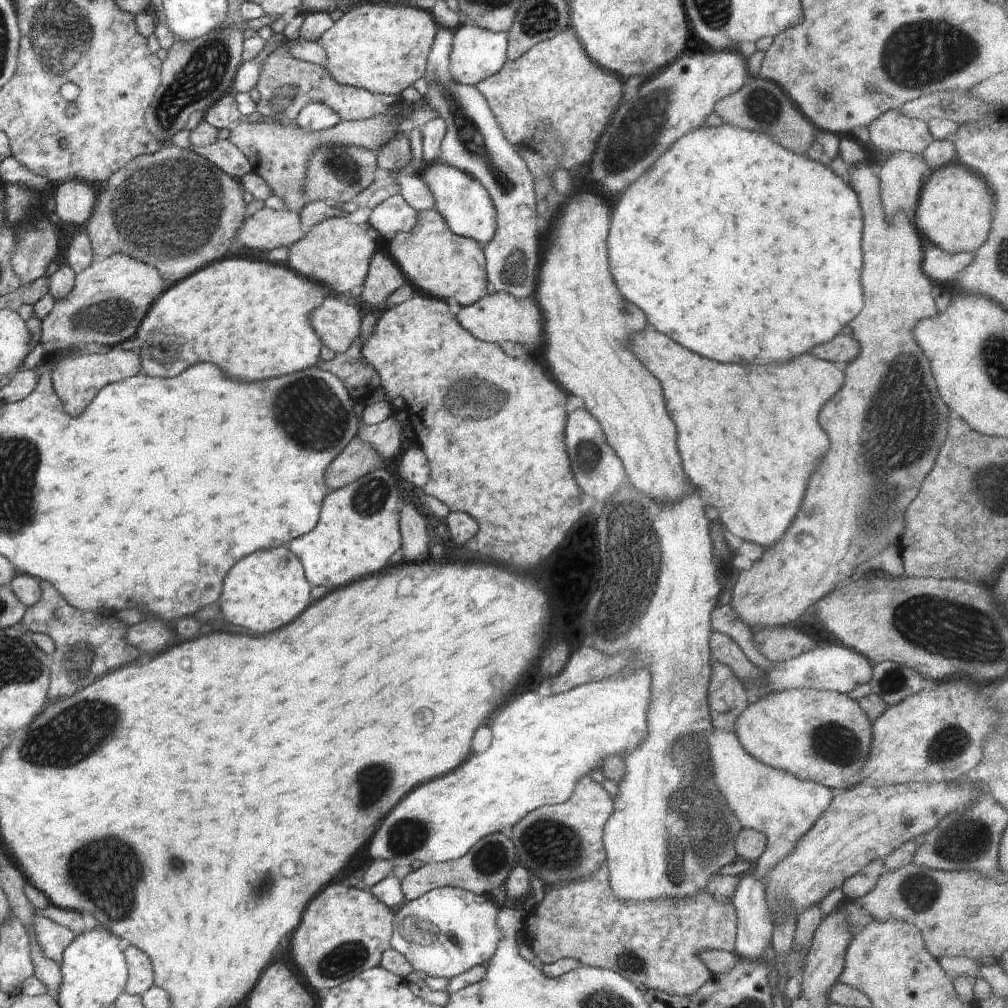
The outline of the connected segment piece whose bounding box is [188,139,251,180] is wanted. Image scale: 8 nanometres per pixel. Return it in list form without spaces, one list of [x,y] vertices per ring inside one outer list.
[[[218,139],[208,146],[188,147],[197,155],[203,156],[207,161],[214,163],[222,172],[229,174],[232,178],[241,179],[251,171],[251,162],[240,149],[228,139]]]

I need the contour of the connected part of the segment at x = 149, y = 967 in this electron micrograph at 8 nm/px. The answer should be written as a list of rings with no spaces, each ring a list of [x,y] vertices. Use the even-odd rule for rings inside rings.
[[[130,945],[125,950],[129,961],[129,984],[126,992],[131,995],[141,995],[153,985],[153,963],[149,955],[142,949]]]

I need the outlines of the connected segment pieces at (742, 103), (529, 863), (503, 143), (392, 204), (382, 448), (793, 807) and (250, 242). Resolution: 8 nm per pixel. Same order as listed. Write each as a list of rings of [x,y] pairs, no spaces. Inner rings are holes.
[[[750,74],[742,88],[718,101],[713,111],[726,124],[766,133],[775,141],[778,140],[780,146],[803,155],[812,144],[814,133],[820,131],[774,81]]]
[[[590,776],[581,778],[566,802],[538,807],[513,826],[511,839],[516,847],[520,866],[528,869],[530,874],[538,876],[544,882],[545,888],[563,887],[570,882],[576,882],[578,878],[588,878],[607,860],[603,845],[603,828],[613,810],[614,798],[608,791]]]
[[[440,26],[430,52],[427,56],[425,66],[425,81],[427,82],[426,100],[431,108],[438,111],[440,117],[447,124],[447,131],[441,142],[440,152],[437,160],[446,162],[450,166],[464,171],[488,191],[492,202],[497,210],[497,227],[494,236],[489,242],[478,243],[486,259],[487,270],[487,292],[506,292],[514,298],[523,299],[535,296],[538,270],[538,250],[536,250],[536,238],[538,234],[539,214],[537,213],[537,200],[535,195],[535,184],[524,159],[515,152],[506,137],[503,135],[502,127],[497,123],[491,113],[486,99],[474,86],[463,85],[453,79],[449,66],[450,56],[453,48],[453,36],[455,29]]]
[[[398,192],[372,209],[368,224],[374,235],[393,240],[395,234],[410,232],[417,218],[418,212]]]
[[[396,415],[390,416],[381,423],[366,424],[360,421],[356,437],[372,445],[382,462],[390,462],[402,448],[402,436],[414,437],[409,423],[402,424]]]
[[[712,728],[707,738],[713,766],[714,786],[744,829],[754,829],[767,836],[767,852],[760,855],[751,870],[766,886],[769,870],[789,855],[822,811],[833,801],[835,790],[817,782],[805,781],[786,771],[754,760],[733,732]]]
[[[265,206],[244,219],[235,238],[248,250],[268,253],[279,246],[293,245],[305,234],[297,211]]]

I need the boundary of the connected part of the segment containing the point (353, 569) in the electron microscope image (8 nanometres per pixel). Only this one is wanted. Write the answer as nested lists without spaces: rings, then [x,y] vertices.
[[[380,465],[366,476],[335,491],[330,491],[324,497],[318,524],[308,534],[303,534],[288,544],[288,548],[302,563],[305,577],[313,587],[324,586],[330,590],[337,589],[358,579],[380,573],[382,568],[387,570],[388,560],[399,549],[402,540],[399,510],[403,496],[398,498],[398,484],[402,486],[402,492],[406,492],[406,487],[397,476],[390,474]]]

